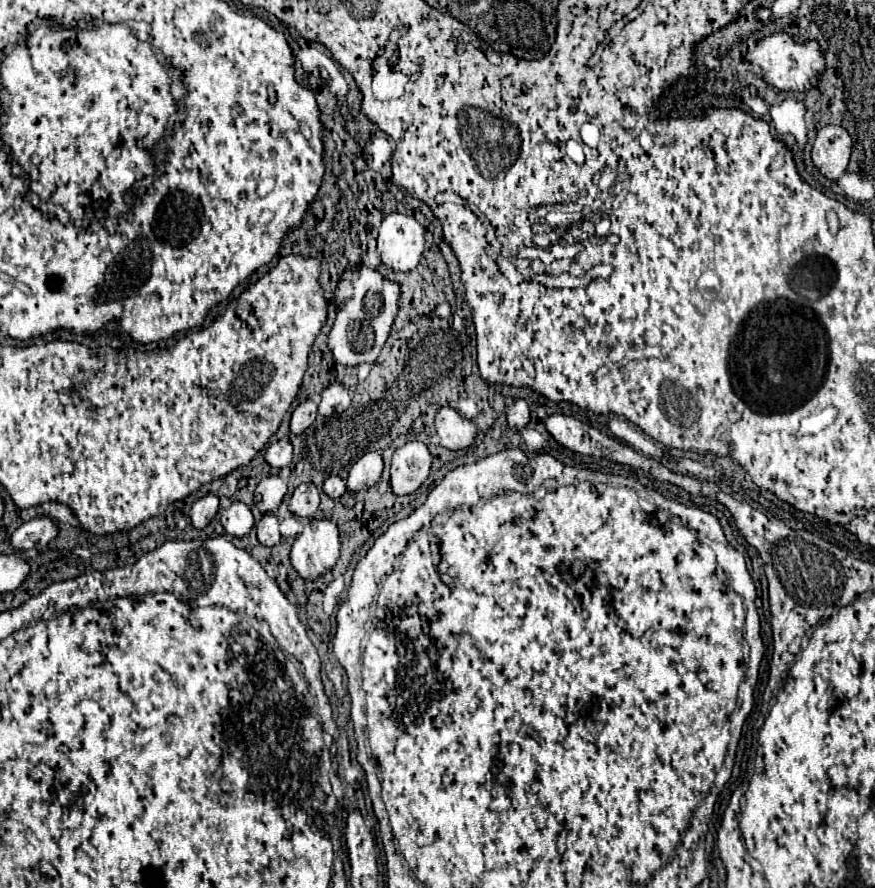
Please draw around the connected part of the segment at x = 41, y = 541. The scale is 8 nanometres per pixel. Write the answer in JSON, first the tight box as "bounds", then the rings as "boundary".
{"bounds":[11,517,57,551],"boundary":[[[35,517],[13,531],[11,547],[17,551],[43,549],[51,539],[55,539],[55,535],[57,527],[49,517]]]}

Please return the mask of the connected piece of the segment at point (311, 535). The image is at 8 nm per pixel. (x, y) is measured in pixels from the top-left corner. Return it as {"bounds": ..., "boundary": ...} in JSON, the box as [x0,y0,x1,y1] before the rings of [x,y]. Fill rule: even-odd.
{"bounds":[291,519,339,581],"boundary":[[[327,519],[309,521],[291,549],[291,565],[305,581],[315,581],[339,559],[339,529]]]}

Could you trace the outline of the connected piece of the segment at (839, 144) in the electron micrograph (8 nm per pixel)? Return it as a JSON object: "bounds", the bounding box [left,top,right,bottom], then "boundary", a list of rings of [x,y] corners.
{"bounds":[813,127,851,181],"boundary":[[[823,127],[813,145],[813,163],[823,175],[837,181],[847,169],[851,155],[851,137],[843,127]]]}

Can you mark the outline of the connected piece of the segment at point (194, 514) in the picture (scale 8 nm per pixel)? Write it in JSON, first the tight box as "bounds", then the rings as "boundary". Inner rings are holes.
{"bounds":[191,495,219,529],"boundary":[[[207,495],[207,497],[199,499],[191,507],[191,525],[195,529],[203,529],[215,517],[217,507],[219,507],[219,497],[217,495]]]}

